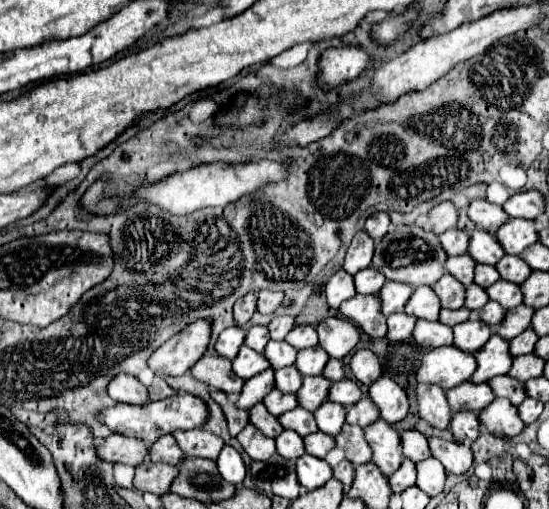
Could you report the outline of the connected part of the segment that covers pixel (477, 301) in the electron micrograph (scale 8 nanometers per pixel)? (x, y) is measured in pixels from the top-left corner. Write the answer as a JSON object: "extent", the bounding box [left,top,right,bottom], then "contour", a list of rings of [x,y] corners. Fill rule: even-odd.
{"extent":[466,285,490,309],"contour":[[[470,285],[466,287],[466,307],[468,309],[482,309],[482,305],[486,305],[486,301],[490,301],[490,297],[486,297],[486,289],[482,289],[480,285]]]}

